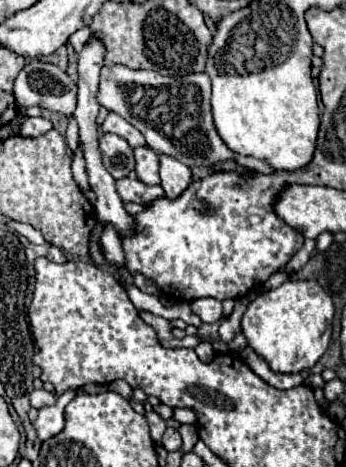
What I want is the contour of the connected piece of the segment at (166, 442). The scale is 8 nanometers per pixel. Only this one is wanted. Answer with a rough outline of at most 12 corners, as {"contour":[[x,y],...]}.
{"contour":[[167,429],[163,447],[177,451],[181,447],[181,435],[177,429]]}

